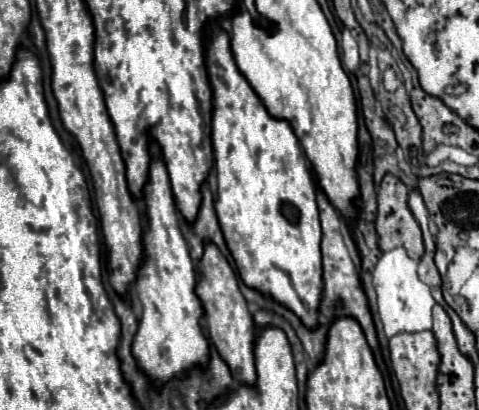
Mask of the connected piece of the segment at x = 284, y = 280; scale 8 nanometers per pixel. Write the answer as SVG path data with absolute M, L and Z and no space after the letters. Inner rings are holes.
M212 25L208 29L210 41L206 47L206 63L208 75L214 91L214 115L212 115L212 147L214 147L214 163L218 177L218 201L214 203L218 221L226 239L226 245L236 261L238 273L246 287L260 291L262 295L274 299L282 307L290 309L298 319L308 327L318 327L318 307L324 291L322 277L322 227L316 203L316 183L308 169L308 159L300 149L300 143L286 121L274 119L264 103L258 99L246 77L238 71L234 63L230 37L226 31ZM292 205L298 213L294 219L284 215L284 207Z

